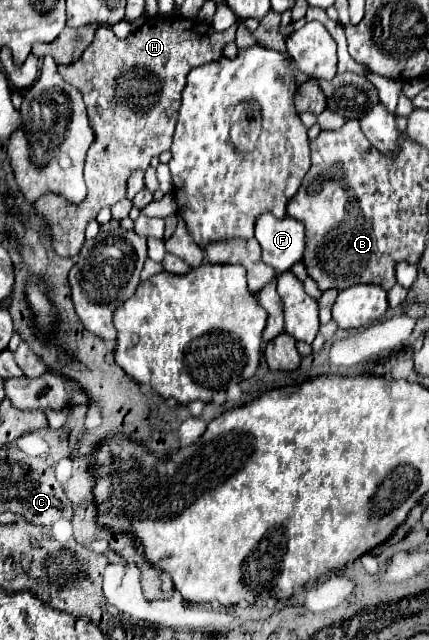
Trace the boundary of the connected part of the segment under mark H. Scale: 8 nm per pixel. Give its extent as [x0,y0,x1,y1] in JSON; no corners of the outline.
[35,16,237,258]

